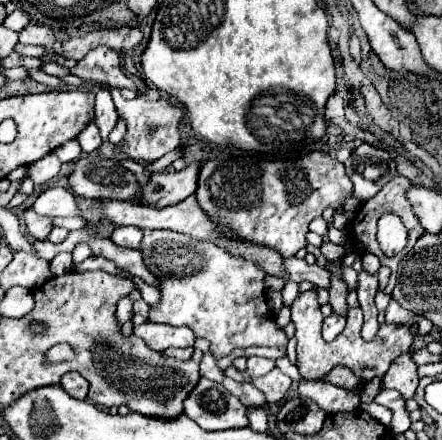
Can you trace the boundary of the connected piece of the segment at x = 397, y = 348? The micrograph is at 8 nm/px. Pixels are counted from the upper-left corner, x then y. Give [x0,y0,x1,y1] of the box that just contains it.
[291,288,415,382]

